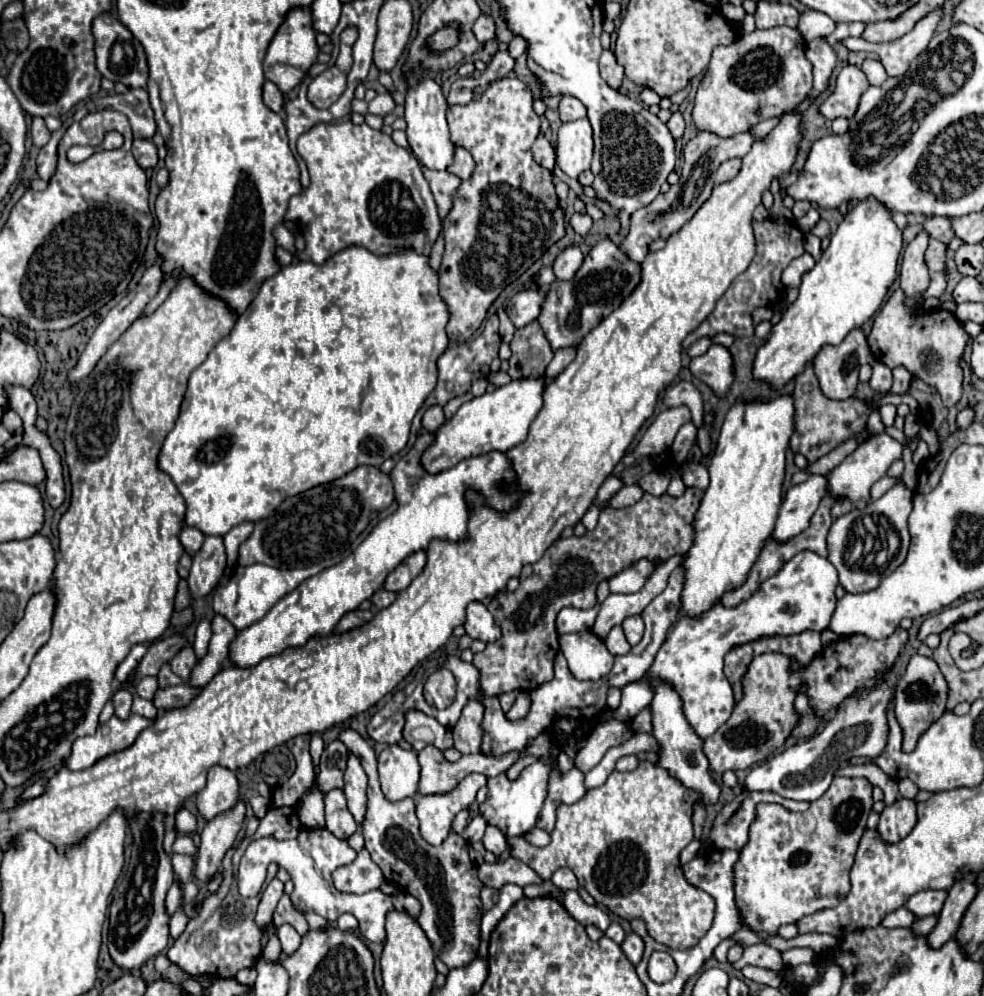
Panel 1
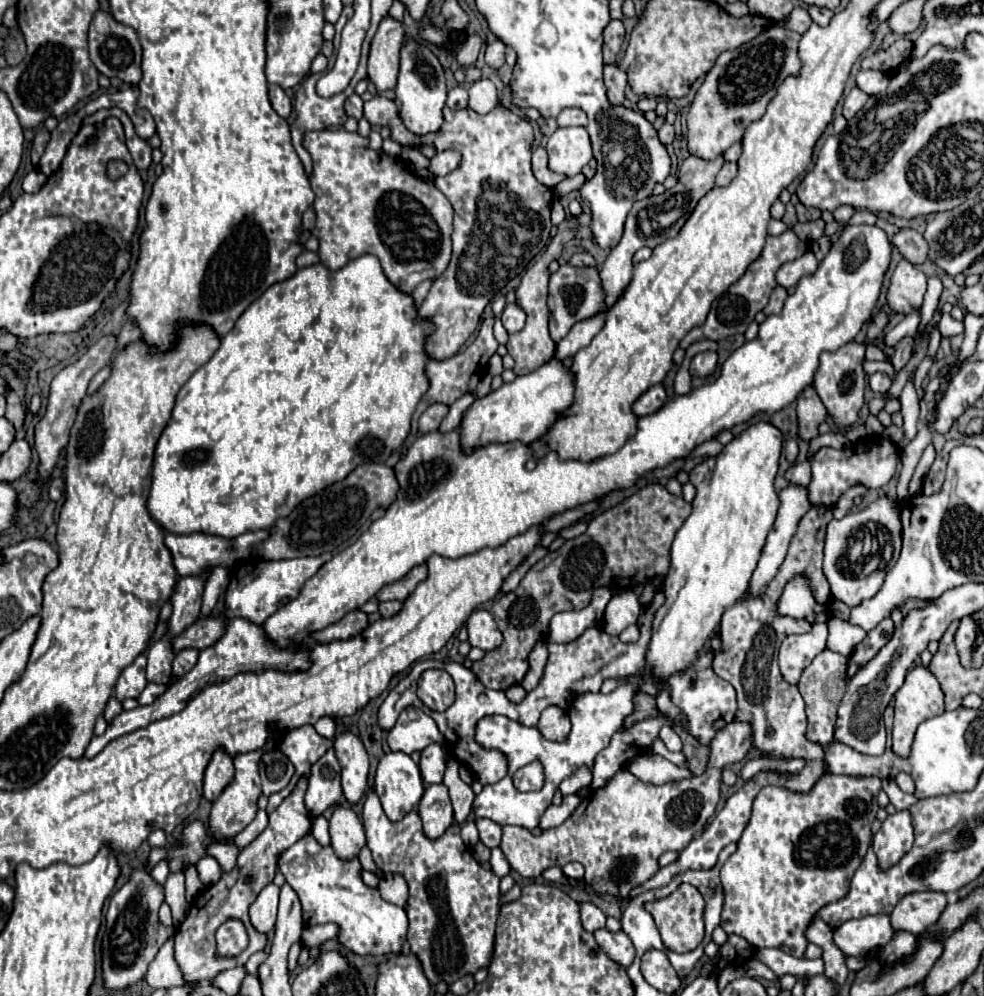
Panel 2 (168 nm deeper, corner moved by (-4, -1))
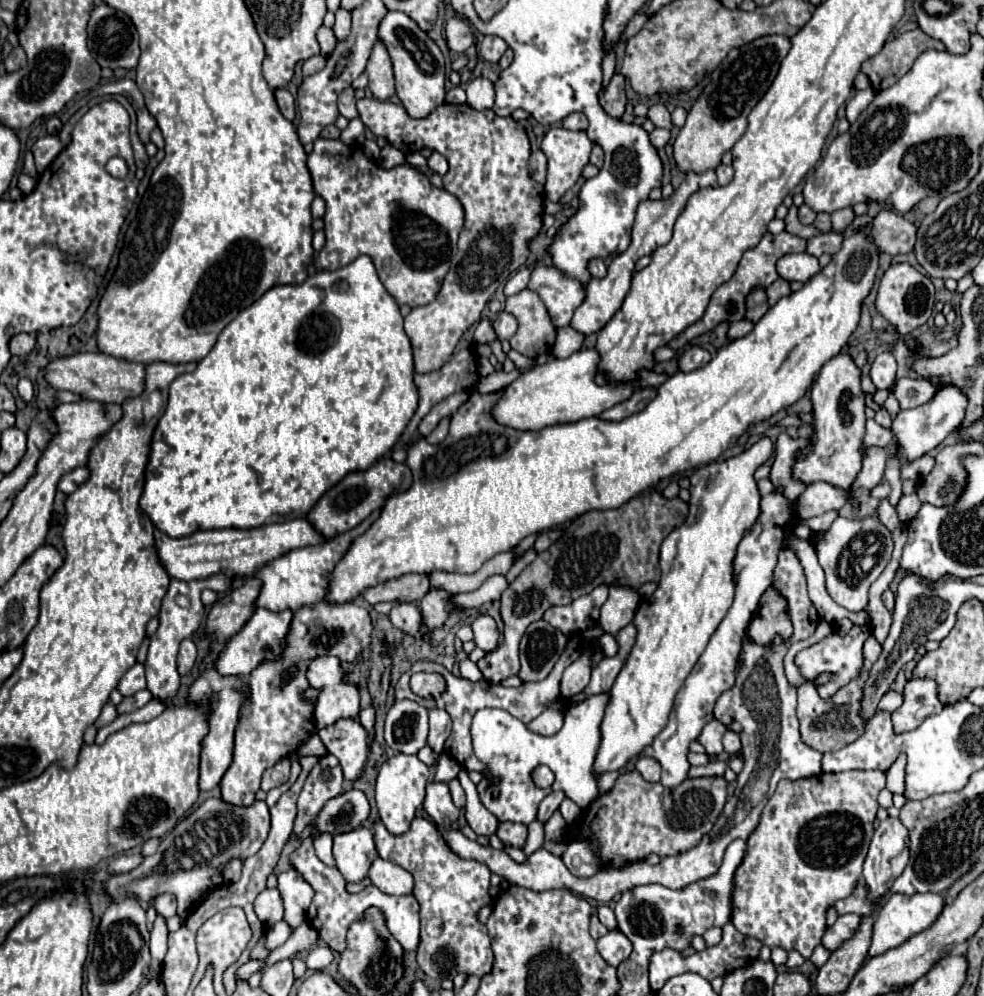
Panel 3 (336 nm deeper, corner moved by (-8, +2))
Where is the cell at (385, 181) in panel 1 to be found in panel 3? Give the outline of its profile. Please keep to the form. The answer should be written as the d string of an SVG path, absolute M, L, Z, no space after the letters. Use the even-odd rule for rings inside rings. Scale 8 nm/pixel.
M317 138L313 152L307 158L307 168L311 172L315 192L327 204L327 212L323 216L327 242L319 252L319 258L315 260L317 270L337 270L351 264L357 256L367 254L373 258L383 286L399 304L429 304L437 296L439 284L451 266L451 258L457 252L457 238L463 228L461 202L443 188L433 188L427 176L417 172L415 168L397 166L385 170L377 162L367 158L361 146L347 146L339 138ZM361 174L369 174L365 180L367 184L361 184ZM429 240L433 242L425 244Z

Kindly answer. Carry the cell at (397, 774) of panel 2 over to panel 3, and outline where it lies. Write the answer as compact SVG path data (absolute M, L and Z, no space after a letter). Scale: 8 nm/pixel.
M395 754L381 766L375 786L375 800L377 800L379 816L391 834L403 834L409 830L411 820L417 816L423 804L429 774L431 774L429 768L413 754Z

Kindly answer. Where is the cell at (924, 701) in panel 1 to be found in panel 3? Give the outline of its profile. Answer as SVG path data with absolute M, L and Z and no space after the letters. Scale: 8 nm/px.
M911 678L905 684L903 706L893 712L895 734L909 732L917 728L927 716L939 714L943 704L939 700L937 682L931 678Z

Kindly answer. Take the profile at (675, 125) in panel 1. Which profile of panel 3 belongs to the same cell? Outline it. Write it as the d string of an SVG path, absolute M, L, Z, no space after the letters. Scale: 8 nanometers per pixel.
M655 128L655 130L649 134L649 138L651 138L651 142L653 142L655 148L663 148L663 146L669 142L669 138L671 138L671 130Z

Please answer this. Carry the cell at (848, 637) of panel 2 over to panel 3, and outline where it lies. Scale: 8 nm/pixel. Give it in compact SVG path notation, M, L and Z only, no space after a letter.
M853 626L853 628L849 630L849 634L845 634L845 636L839 636L839 632L835 630L833 634L829 634L829 636L823 638L821 642L817 642L817 644L813 644L811 648L805 648L805 650L801 650L801 652L797 654L797 658L795 658L795 664L797 664L797 666L815 666L813 680L817 680L817 676L823 674L823 672L833 674L833 678L831 678L829 682L817 684L817 692L819 692L819 696L821 696L823 700L829 700L829 698L833 696L833 692L837 692L837 688L845 686L853 676L857 676L857 672L859 672L861 666L863 666L861 648L863 648L863 642L869 638L869 634L871 634L869 626Z

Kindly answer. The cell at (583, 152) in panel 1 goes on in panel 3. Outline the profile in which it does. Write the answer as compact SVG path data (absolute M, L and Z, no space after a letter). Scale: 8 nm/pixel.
M551 128L543 142L541 150L549 160L545 196L551 202L559 202L559 198L573 188L579 180L583 166L589 162L593 142L587 132L573 132L567 128Z

